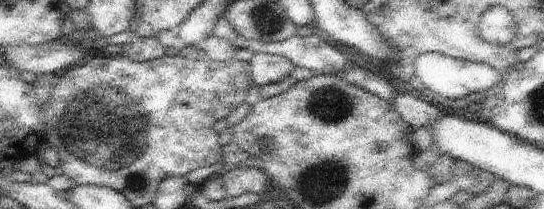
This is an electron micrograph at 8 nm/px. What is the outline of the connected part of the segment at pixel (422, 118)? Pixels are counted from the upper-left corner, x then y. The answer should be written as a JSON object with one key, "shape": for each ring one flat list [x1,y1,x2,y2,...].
{"shape":[[397,93,392,97,392,104,397,108,399,115,412,127,423,127,436,120,443,107,435,107,431,103,425,103,419,97,413,95,401,95]]}

